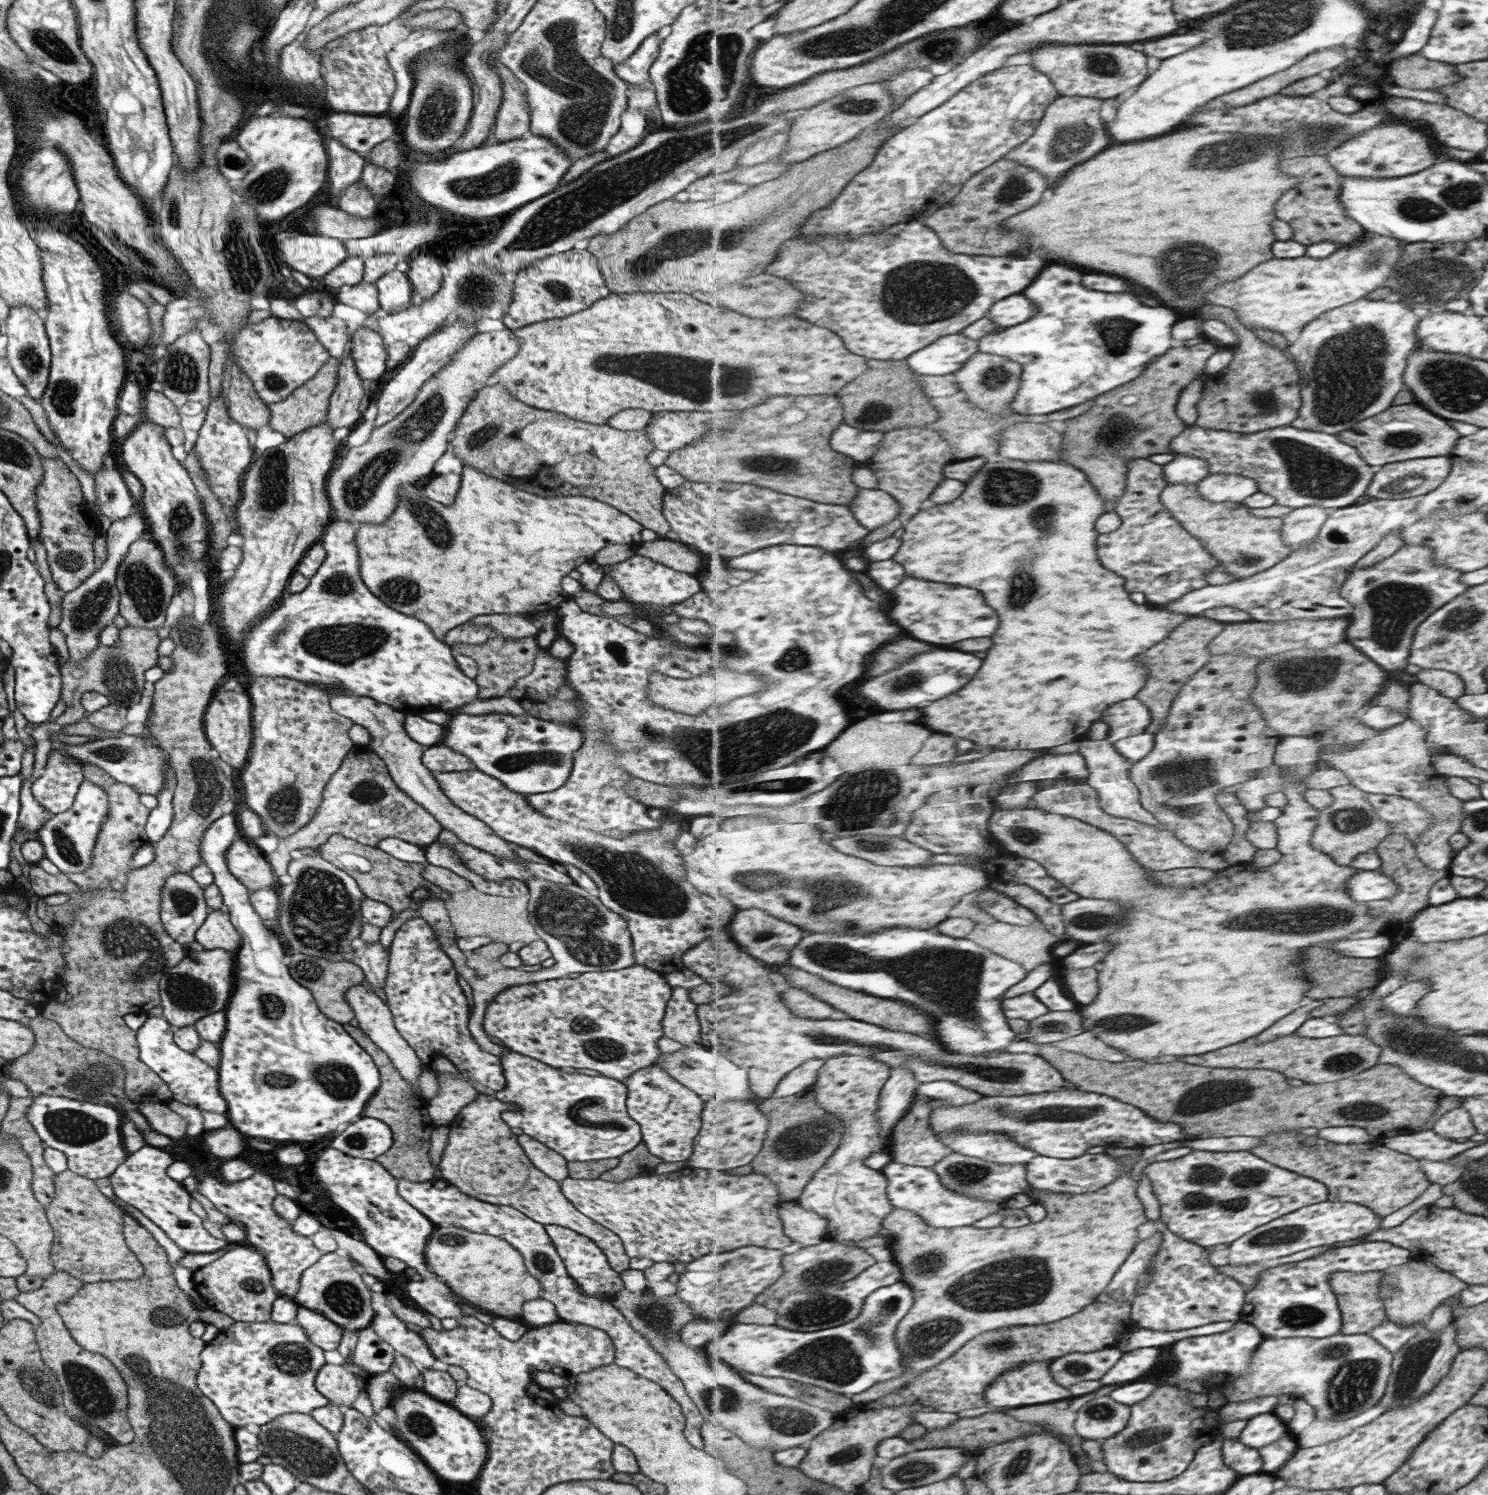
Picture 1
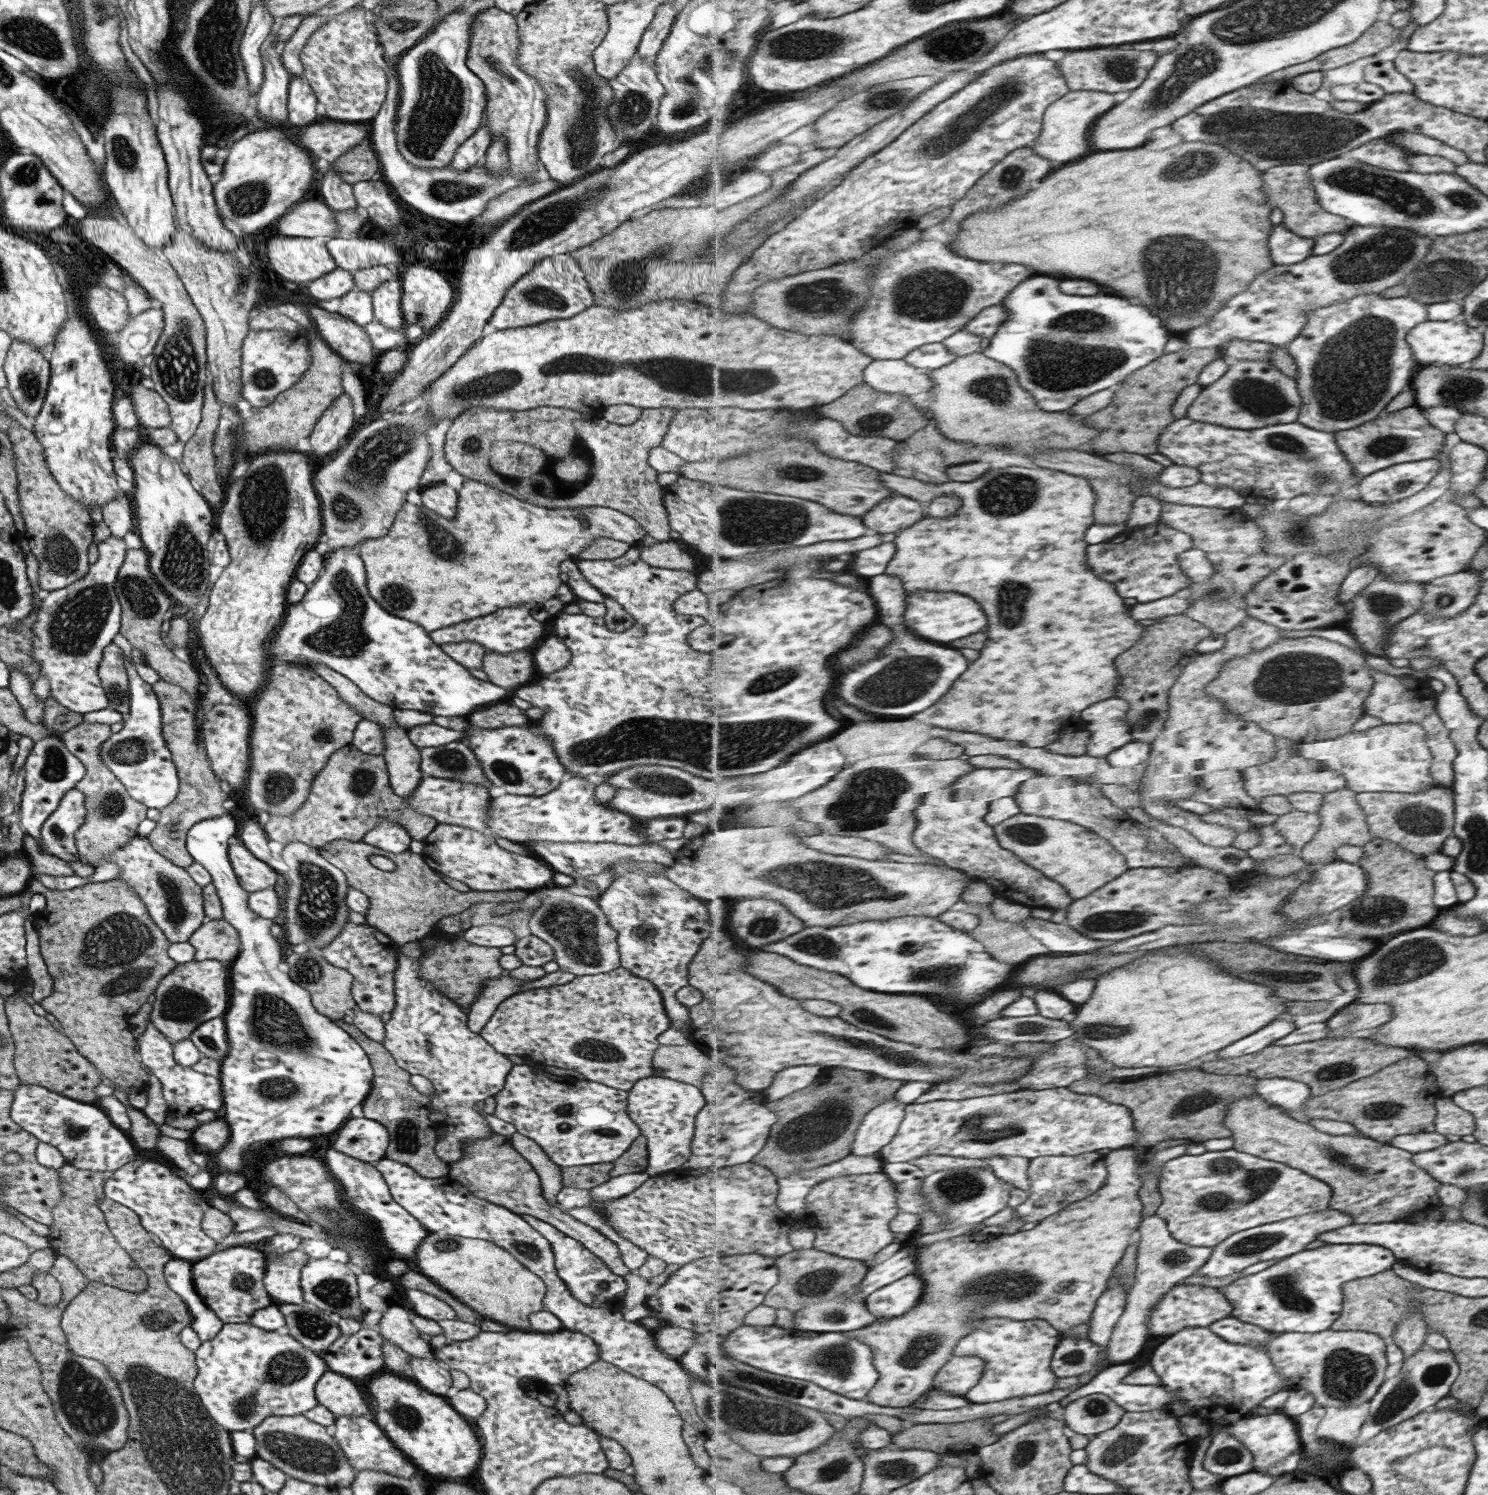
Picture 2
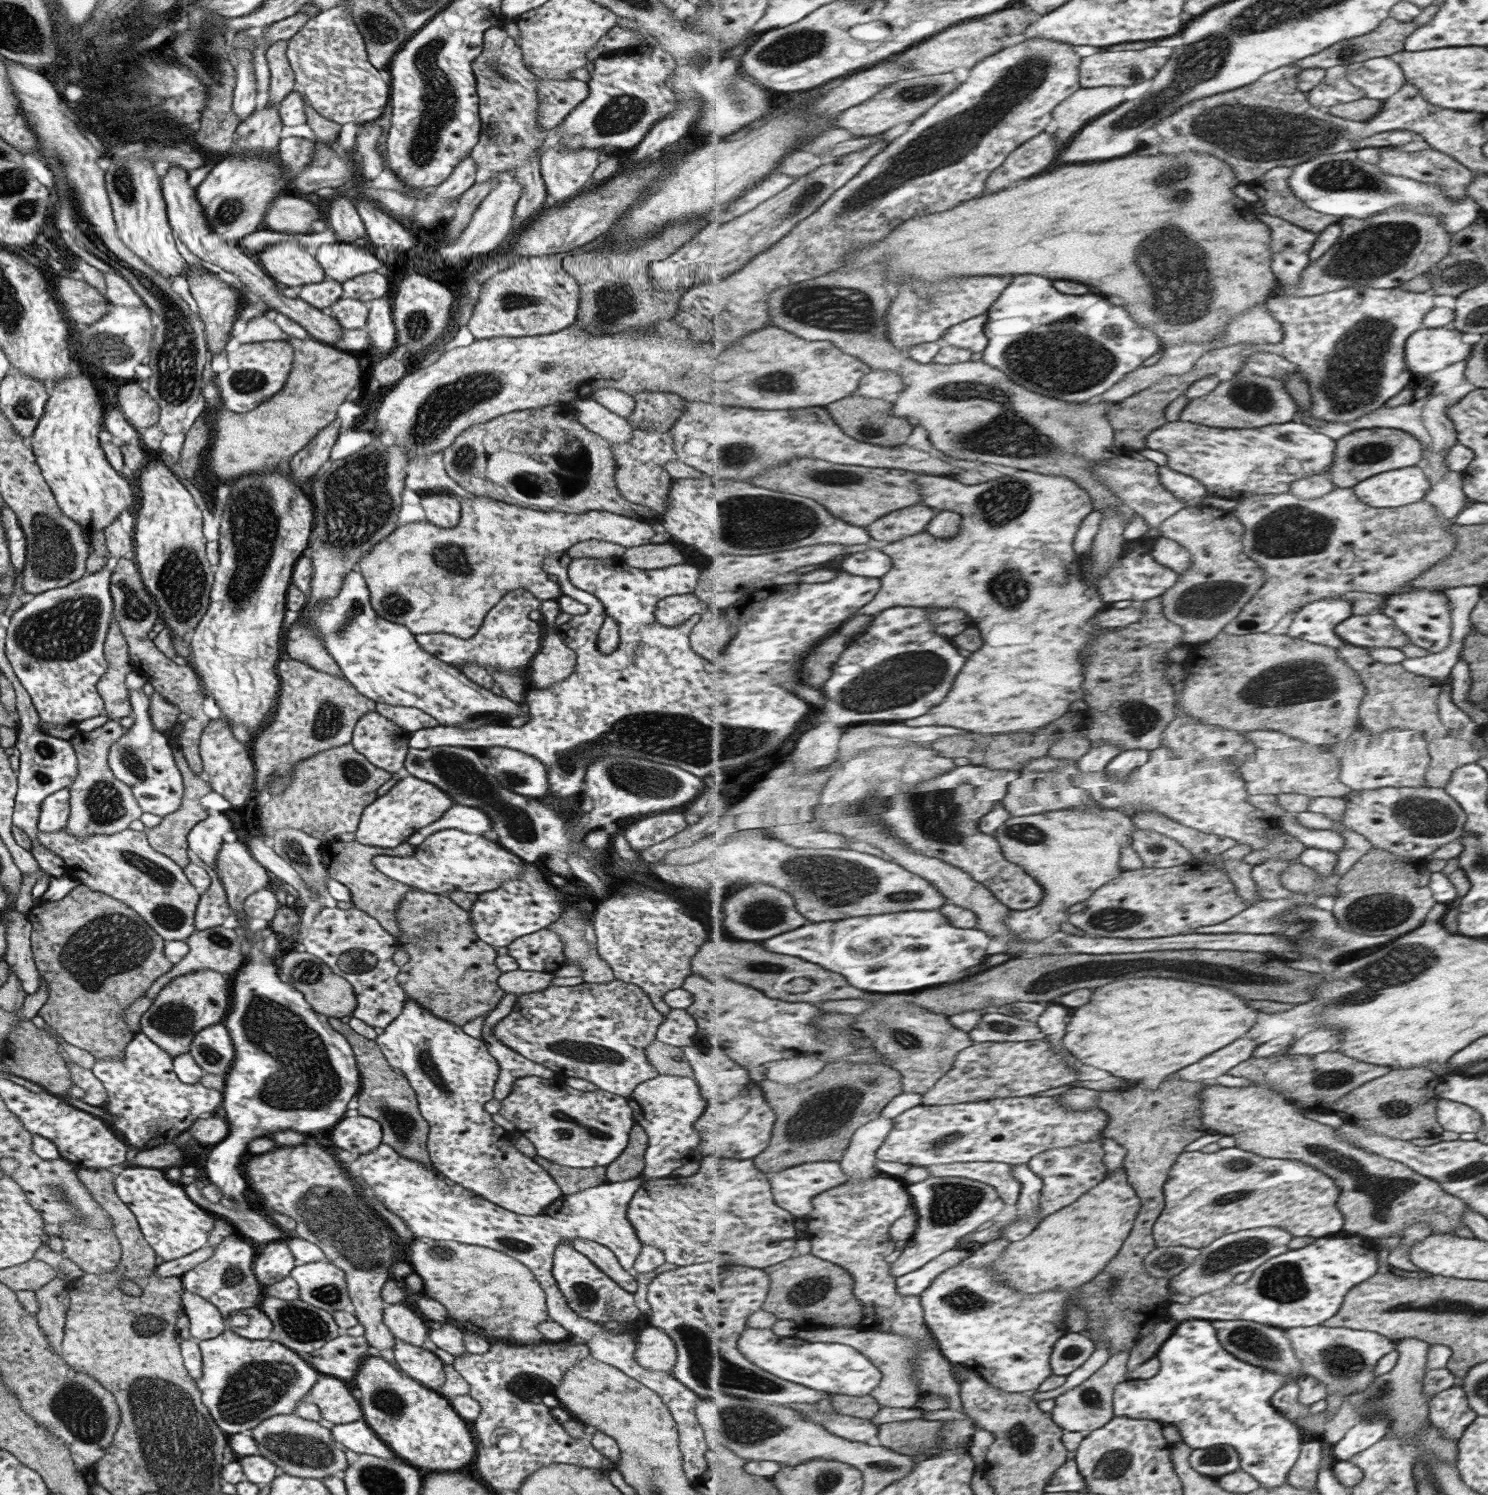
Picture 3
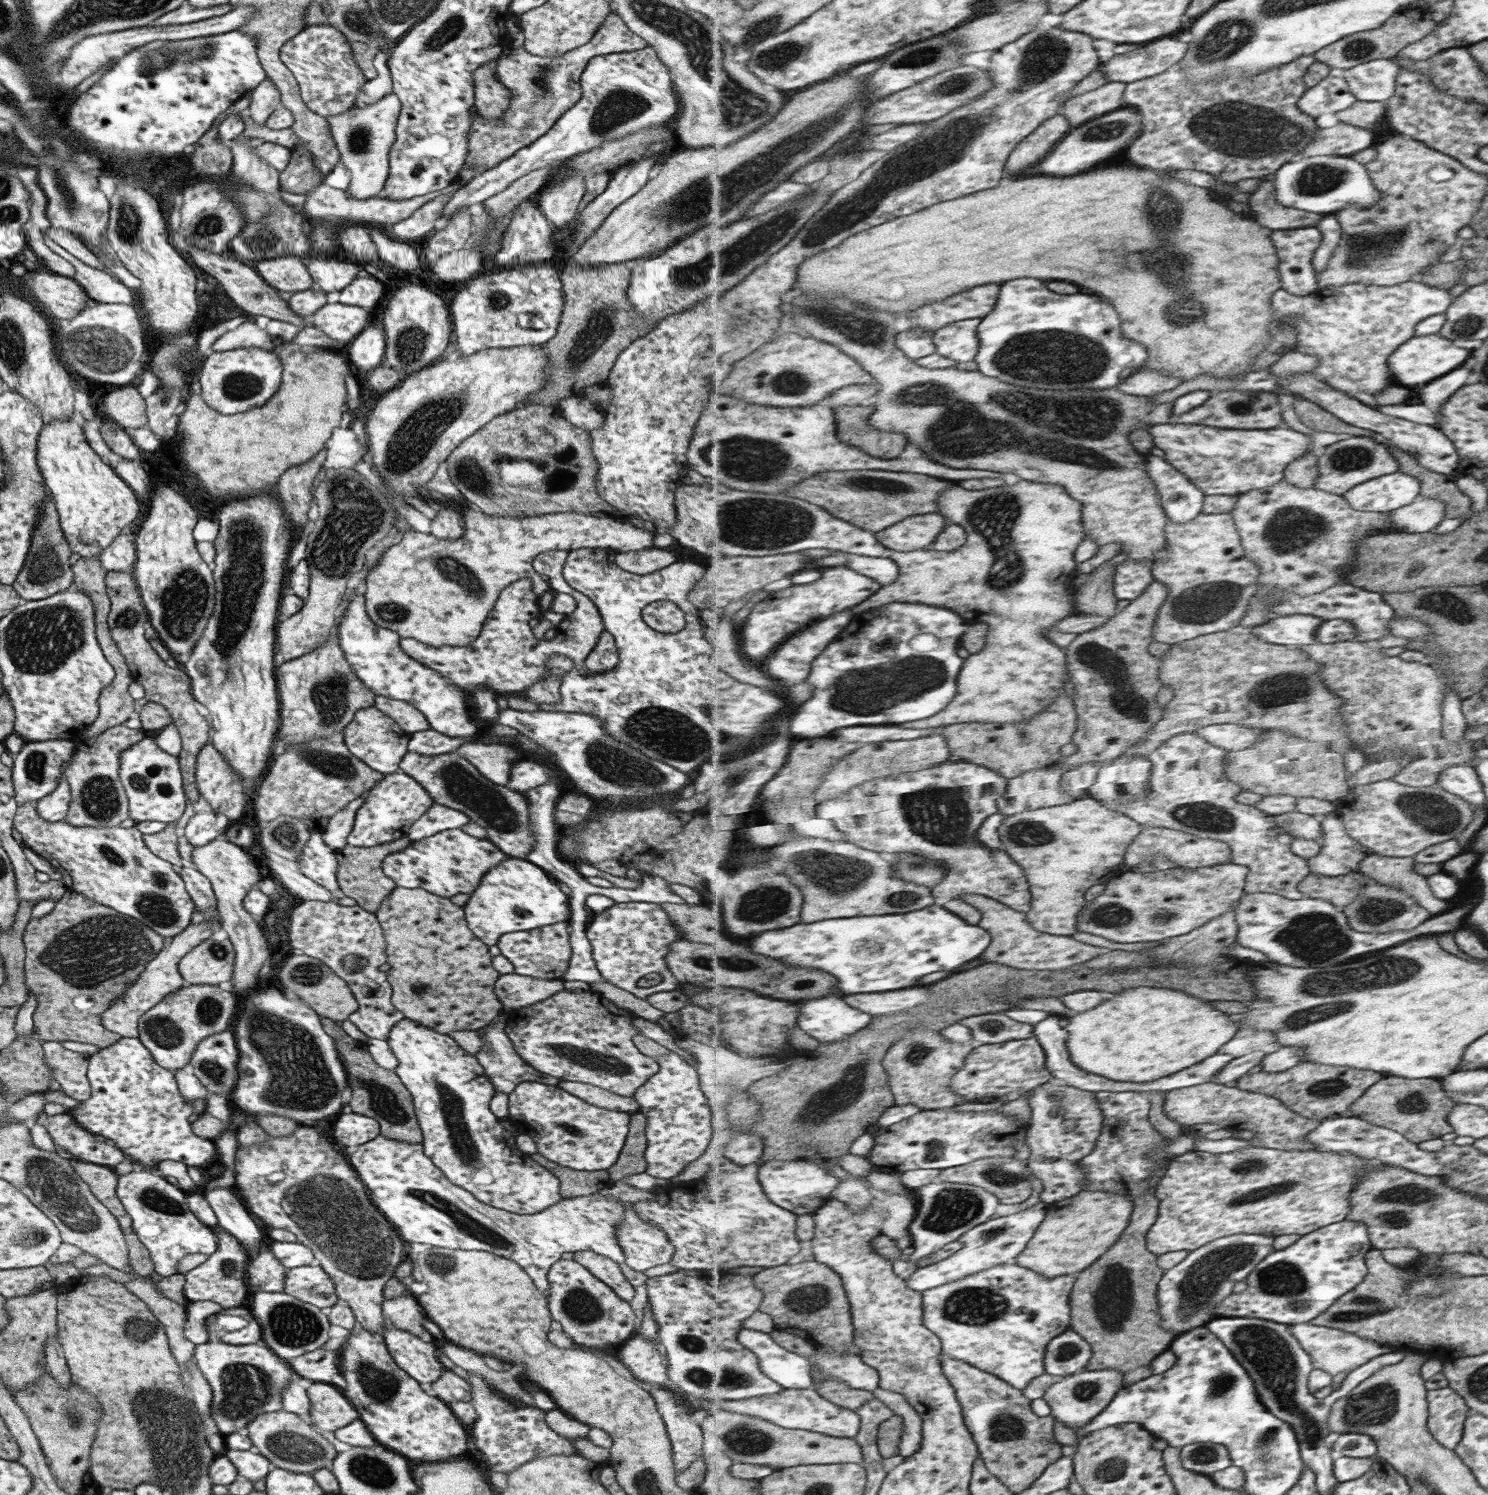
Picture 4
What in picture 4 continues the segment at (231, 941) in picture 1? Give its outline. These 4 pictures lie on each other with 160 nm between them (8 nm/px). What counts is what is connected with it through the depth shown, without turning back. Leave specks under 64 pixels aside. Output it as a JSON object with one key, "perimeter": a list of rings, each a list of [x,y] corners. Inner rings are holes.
{"perimeter":[[[223,929],[202,940],[178,962],[178,971],[185,983],[218,985],[232,977],[234,950]]]}

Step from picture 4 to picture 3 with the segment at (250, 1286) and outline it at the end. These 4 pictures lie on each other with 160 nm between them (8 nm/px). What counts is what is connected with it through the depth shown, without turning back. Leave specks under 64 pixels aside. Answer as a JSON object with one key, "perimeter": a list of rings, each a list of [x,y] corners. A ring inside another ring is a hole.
{"perimeter":[[[285,1240],[268,1242],[254,1256],[252,1262],[253,1276],[262,1286],[280,1282],[294,1268],[293,1258]]]}

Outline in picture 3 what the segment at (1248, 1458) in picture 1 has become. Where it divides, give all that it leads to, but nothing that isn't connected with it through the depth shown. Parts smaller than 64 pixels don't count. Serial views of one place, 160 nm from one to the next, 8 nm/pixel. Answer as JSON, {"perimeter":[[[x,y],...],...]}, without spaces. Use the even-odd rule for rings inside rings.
{"perimeter":[[[1217,1445],[1209,1450],[1195,1450],[1191,1464],[1205,1476],[1219,1478],[1242,1468],[1239,1451],[1229,1445]]]}

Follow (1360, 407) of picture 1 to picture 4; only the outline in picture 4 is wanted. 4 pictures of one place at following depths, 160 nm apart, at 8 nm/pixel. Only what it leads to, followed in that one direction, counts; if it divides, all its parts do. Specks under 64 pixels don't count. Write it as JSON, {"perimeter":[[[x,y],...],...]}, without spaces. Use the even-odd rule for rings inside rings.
{"perimeter":[[[1417,280],[1391,286],[1346,284],[1309,296],[1296,296],[1279,289],[1275,294],[1275,318],[1282,322],[1285,317],[1295,317],[1296,321],[1287,324],[1299,333],[1297,349],[1319,359],[1319,366],[1315,368],[1318,378],[1335,390],[1347,392],[1351,398],[1359,392],[1375,396],[1391,384],[1385,364],[1387,356],[1405,340],[1413,338],[1414,329],[1423,319],[1444,315],[1454,300],[1450,292]]]}

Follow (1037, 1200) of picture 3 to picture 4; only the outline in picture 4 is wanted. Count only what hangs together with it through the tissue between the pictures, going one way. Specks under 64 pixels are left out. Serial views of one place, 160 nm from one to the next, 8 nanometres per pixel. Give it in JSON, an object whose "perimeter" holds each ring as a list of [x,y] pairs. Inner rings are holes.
{"perimeter":[[[1040,1201],[1019,1213],[991,1219],[980,1224],[960,1237],[959,1242],[963,1243],[963,1246],[958,1251],[945,1260],[918,1268],[906,1280],[907,1285],[923,1294],[933,1288],[957,1282],[961,1278],[977,1275],[979,1272],[986,1271],[987,1268],[995,1268],[997,1264],[1015,1264],[1019,1254],[1025,1250],[1027,1242],[1033,1238],[1033,1234],[1045,1220],[1047,1206],[1049,1206],[1047,1203],[1043,1204],[1043,1201]]]}

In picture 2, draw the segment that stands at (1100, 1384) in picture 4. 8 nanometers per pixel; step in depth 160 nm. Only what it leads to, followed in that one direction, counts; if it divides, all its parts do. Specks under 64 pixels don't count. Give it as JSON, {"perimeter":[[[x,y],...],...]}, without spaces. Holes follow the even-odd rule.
{"perimeter":[[[1155,1213],[1142,1220],[1138,1248],[1138,1271],[1135,1286],[1129,1292],[1124,1313],[1117,1322],[1108,1344],[1108,1364],[1115,1366],[1133,1360],[1150,1339],[1150,1312],[1167,1292],[1178,1287],[1184,1279],[1196,1275],[1213,1255],[1214,1248],[1196,1247],[1178,1241],[1168,1228],[1167,1221]],[[1089,1395],[1071,1402],[1065,1407],[1065,1422],[1079,1434],[1095,1436],[1115,1428],[1127,1414],[1109,1396]]]}

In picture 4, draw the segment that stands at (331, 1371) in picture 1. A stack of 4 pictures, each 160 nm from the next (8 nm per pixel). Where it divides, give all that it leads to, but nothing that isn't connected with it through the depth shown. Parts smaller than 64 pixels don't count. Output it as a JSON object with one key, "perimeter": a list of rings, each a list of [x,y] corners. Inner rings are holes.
{"perimeter":[[[312,1382],[306,1391],[310,1411],[306,1420],[317,1430],[334,1432],[359,1418],[358,1412],[341,1394],[337,1386]]]}

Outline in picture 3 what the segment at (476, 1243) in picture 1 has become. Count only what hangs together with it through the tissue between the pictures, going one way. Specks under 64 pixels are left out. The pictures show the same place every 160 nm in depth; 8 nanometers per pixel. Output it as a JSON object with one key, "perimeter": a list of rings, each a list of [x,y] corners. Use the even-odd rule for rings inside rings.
{"perimeter":[[[412,1240],[408,1265],[412,1273],[419,1276],[423,1294],[440,1302],[446,1310],[445,1322],[457,1330],[471,1332],[481,1338],[497,1339],[518,1345],[534,1345],[545,1340],[538,1332],[538,1325],[548,1319],[543,1290],[531,1272],[519,1261],[492,1248],[460,1242],[435,1242],[435,1240]]]}

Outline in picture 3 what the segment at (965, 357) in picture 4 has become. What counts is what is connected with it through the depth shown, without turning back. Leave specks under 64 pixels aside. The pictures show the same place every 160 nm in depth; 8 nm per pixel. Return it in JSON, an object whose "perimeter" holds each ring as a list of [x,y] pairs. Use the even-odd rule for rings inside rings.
{"perimeter":[[[988,315],[966,320],[966,322],[952,327],[940,342],[943,346],[951,345],[973,352],[983,352],[990,343],[985,332],[987,320],[989,320]]]}

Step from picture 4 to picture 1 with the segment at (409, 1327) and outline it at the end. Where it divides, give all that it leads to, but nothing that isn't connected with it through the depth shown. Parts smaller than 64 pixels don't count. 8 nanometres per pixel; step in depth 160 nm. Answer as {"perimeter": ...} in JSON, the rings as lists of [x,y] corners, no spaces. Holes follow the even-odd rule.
{"perimeter":[[[374,1315],[370,1321],[370,1328],[383,1342],[389,1344],[395,1353],[408,1358],[420,1372],[438,1366],[436,1358],[420,1334],[409,1330],[407,1324],[394,1315],[389,1318]]]}

